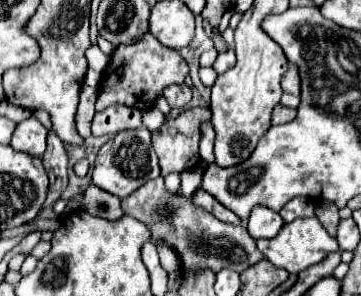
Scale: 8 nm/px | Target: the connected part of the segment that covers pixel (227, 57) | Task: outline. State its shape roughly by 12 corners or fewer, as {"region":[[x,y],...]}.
{"region":[[233,51],[219,53],[213,69],[221,75],[235,65]]}

